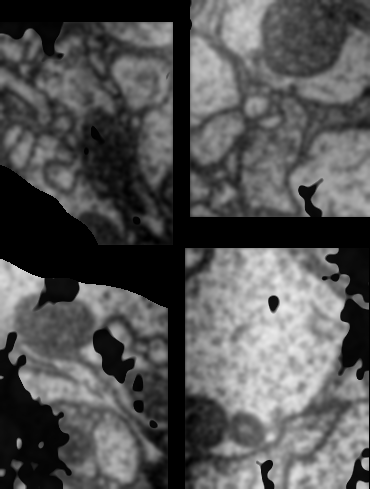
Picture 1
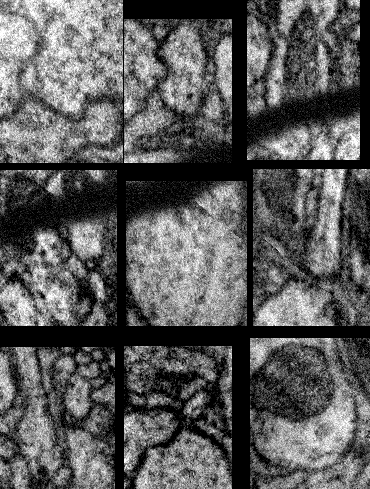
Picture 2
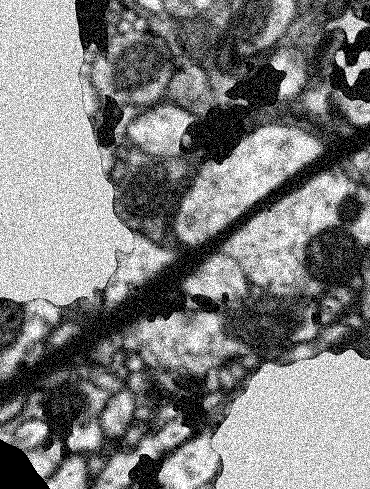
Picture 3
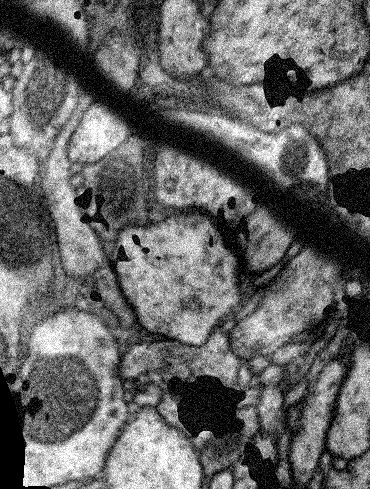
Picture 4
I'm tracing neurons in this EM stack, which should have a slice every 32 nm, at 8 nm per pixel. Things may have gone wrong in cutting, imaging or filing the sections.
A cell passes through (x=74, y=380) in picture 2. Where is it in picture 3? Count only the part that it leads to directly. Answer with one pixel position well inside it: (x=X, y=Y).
(x=119, y=413)

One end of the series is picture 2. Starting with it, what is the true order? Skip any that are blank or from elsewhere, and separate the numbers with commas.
2, 1, 4, 3

